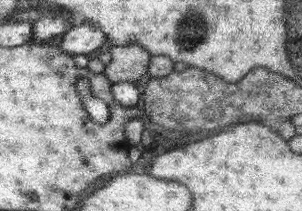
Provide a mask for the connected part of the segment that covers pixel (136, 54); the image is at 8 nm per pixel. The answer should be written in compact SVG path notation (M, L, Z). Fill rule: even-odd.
M112 45L110 48L111 61L103 72L112 84L118 82L132 82L140 80L149 66L152 55L143 46L134 45Z

